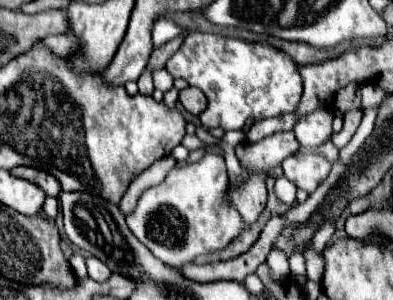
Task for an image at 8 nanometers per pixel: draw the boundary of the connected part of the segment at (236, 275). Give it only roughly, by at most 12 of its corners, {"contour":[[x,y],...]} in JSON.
{"contour":[[284,220],[266,222],[242,256],[174,268],[202,284],[244,280],[266,260]]}

